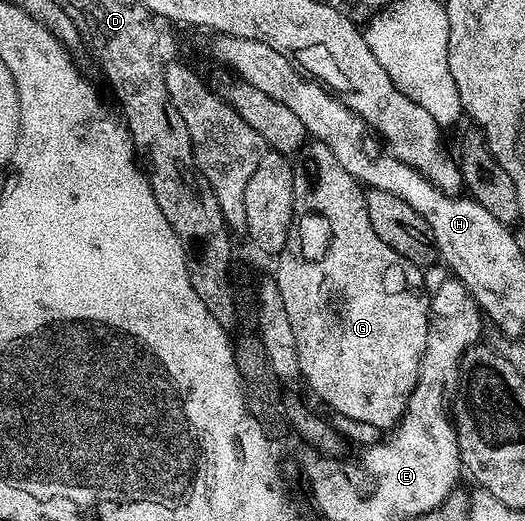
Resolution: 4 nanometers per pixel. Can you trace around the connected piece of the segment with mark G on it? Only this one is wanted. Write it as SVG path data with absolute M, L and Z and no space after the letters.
M308 141L299 148L291 172L293 173L293 197L295 198L295 217L291 221L291 232L287 244L277 256L279 264L275 267L273 278L281 289L281 301L285 301L285 309L289 313L289 322L293 324L293 337L297 337L297 357L299 358L299 374L302 382L311 386L311 391L323 403L328 403L339 415L352 419L355 423L364 423L367 427L394 428L405 413L411 391L417 385L419 366L423 360L425 337L427 336L427 312L429 310L429 295L423 292L423 275L420 268L414 267L405 257L401 257L377 233L373 233L373 225L369 225L367 200L364 188L325 149L325 145Z

